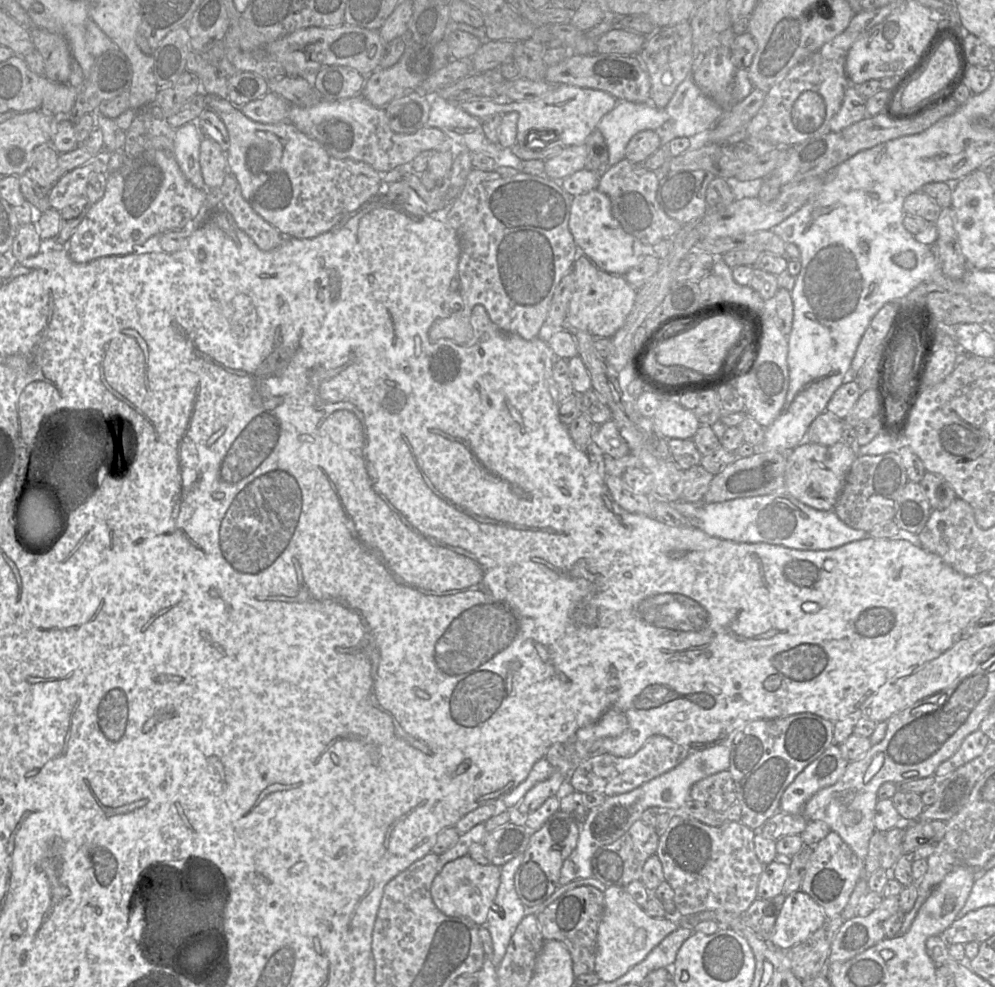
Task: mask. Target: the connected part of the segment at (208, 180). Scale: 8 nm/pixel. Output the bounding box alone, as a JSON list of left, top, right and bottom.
[200,138,229,189]

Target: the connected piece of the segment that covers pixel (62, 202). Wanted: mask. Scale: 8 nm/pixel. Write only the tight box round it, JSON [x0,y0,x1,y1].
[48,152,110,211]

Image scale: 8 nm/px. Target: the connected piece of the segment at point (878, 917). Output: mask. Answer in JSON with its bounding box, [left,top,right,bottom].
[828,897,898,963]

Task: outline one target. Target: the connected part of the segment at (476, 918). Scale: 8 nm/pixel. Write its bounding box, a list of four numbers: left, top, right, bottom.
[431,855,501,926]

